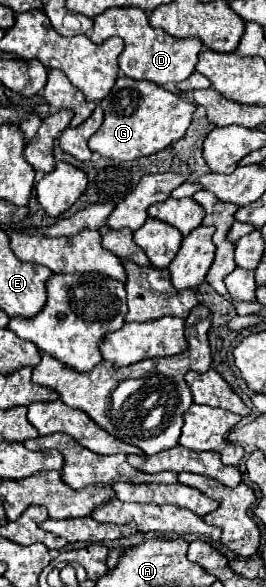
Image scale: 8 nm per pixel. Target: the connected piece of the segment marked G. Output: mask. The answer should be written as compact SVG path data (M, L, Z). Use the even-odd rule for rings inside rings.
M118 77L110 95L100 101L100 107L104 109L104 123L90 137L88 147L114 161L130 161L162 151L186 133L192 123L192 113L196 111L196 105L180 95L156 83L134 81L130 77Z

